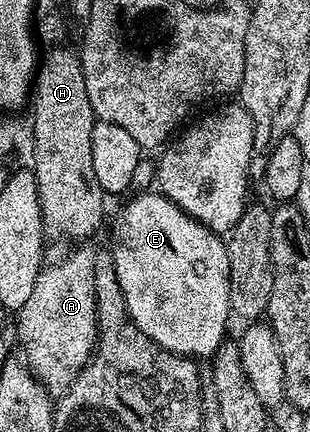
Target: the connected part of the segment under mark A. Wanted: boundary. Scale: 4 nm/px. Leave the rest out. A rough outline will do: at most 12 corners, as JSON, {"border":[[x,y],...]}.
{"border":[[94,256],[45,265],[18,311],[23,361],[66,393],[96,349]]}

